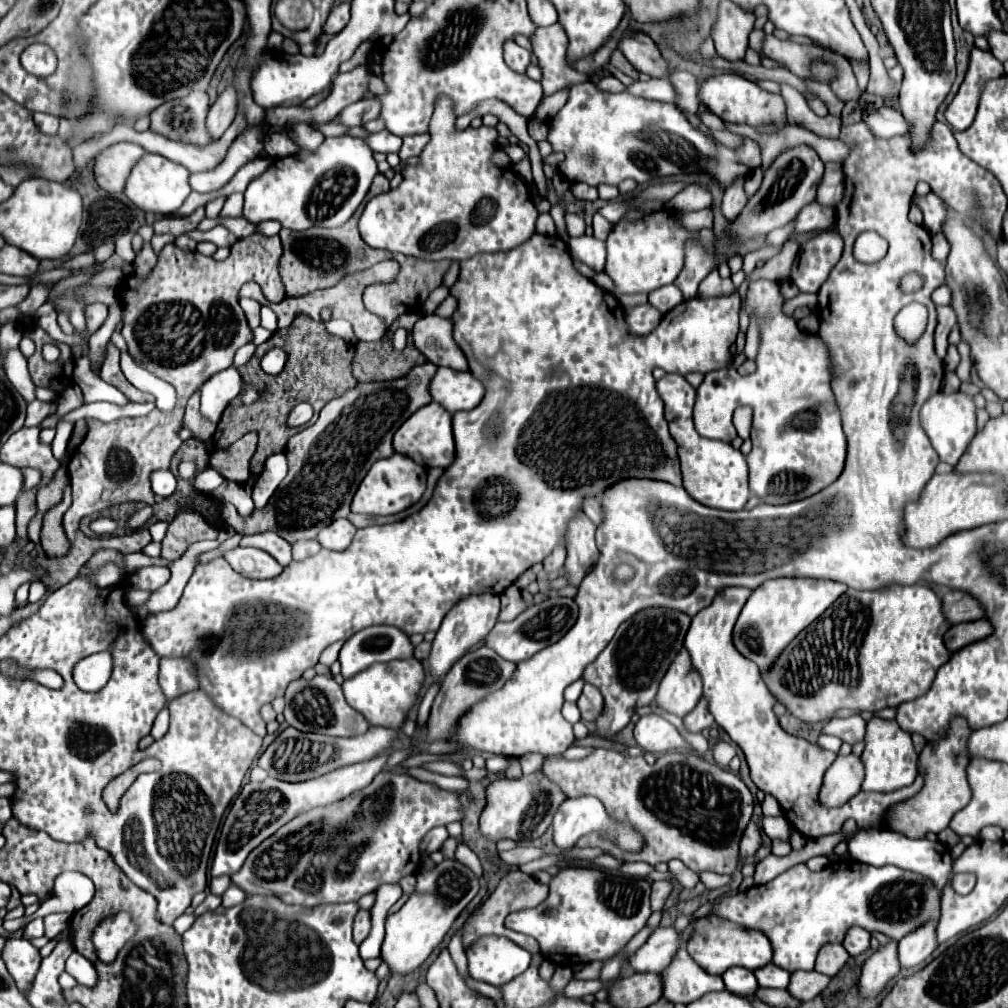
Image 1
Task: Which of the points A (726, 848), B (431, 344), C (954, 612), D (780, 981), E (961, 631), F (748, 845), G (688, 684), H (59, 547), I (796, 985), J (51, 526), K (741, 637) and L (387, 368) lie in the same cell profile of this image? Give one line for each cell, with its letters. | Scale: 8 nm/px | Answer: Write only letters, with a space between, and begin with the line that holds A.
A
B
C
D
E
F
G
H J
I
K
L

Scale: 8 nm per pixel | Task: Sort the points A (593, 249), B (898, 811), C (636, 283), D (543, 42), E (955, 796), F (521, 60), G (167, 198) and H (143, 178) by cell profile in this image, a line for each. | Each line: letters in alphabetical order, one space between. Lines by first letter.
A
B E
C
D
F
G H

